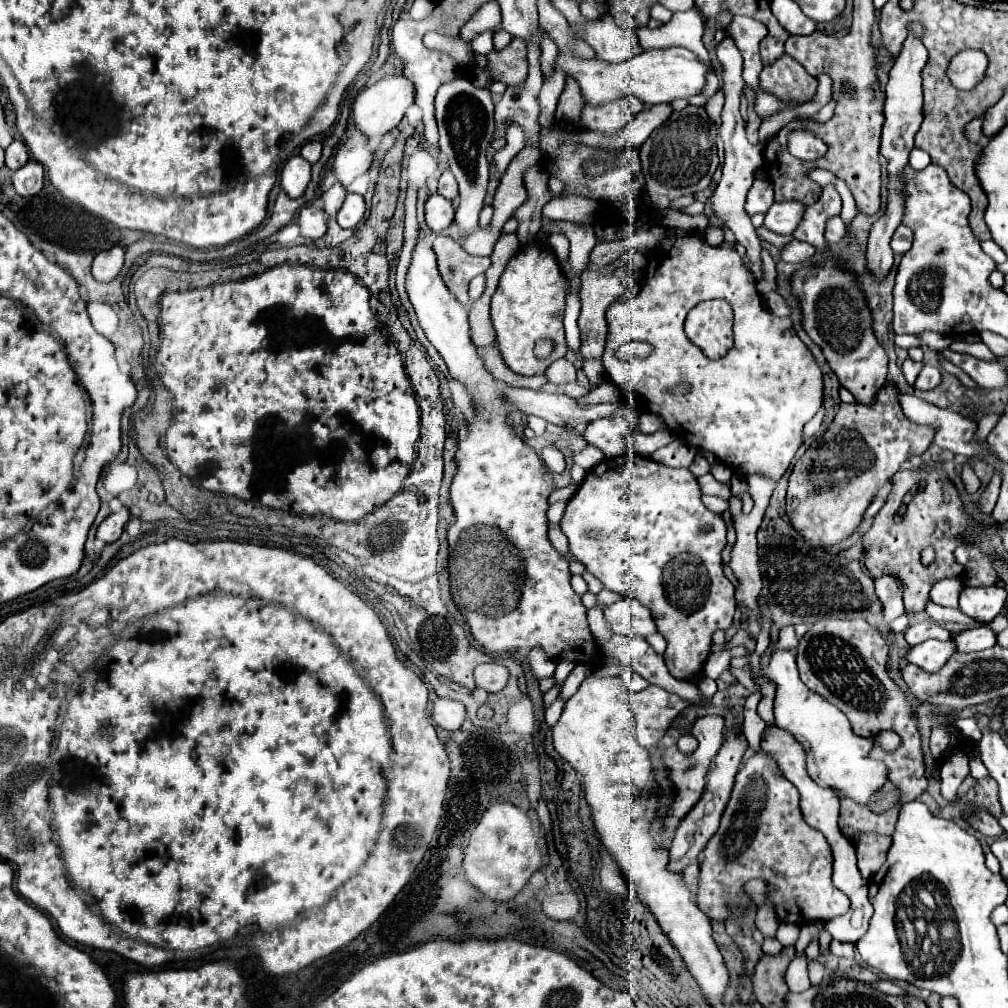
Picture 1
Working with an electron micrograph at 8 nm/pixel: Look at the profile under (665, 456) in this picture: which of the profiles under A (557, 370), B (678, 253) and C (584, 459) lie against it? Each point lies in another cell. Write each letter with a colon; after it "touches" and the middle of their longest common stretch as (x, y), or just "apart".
A: apart
B: touches (686, 443)
C: apart

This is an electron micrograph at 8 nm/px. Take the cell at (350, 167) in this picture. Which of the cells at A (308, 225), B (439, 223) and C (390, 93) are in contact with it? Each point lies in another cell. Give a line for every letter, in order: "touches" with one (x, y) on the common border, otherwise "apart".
A: apart
B: apart
C: touches (362, 133)

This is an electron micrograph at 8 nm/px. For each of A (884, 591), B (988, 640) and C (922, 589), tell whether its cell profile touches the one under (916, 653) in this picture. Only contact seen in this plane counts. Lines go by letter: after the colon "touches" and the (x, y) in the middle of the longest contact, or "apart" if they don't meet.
A: apart
B: touches (954, 644)
C: apart

